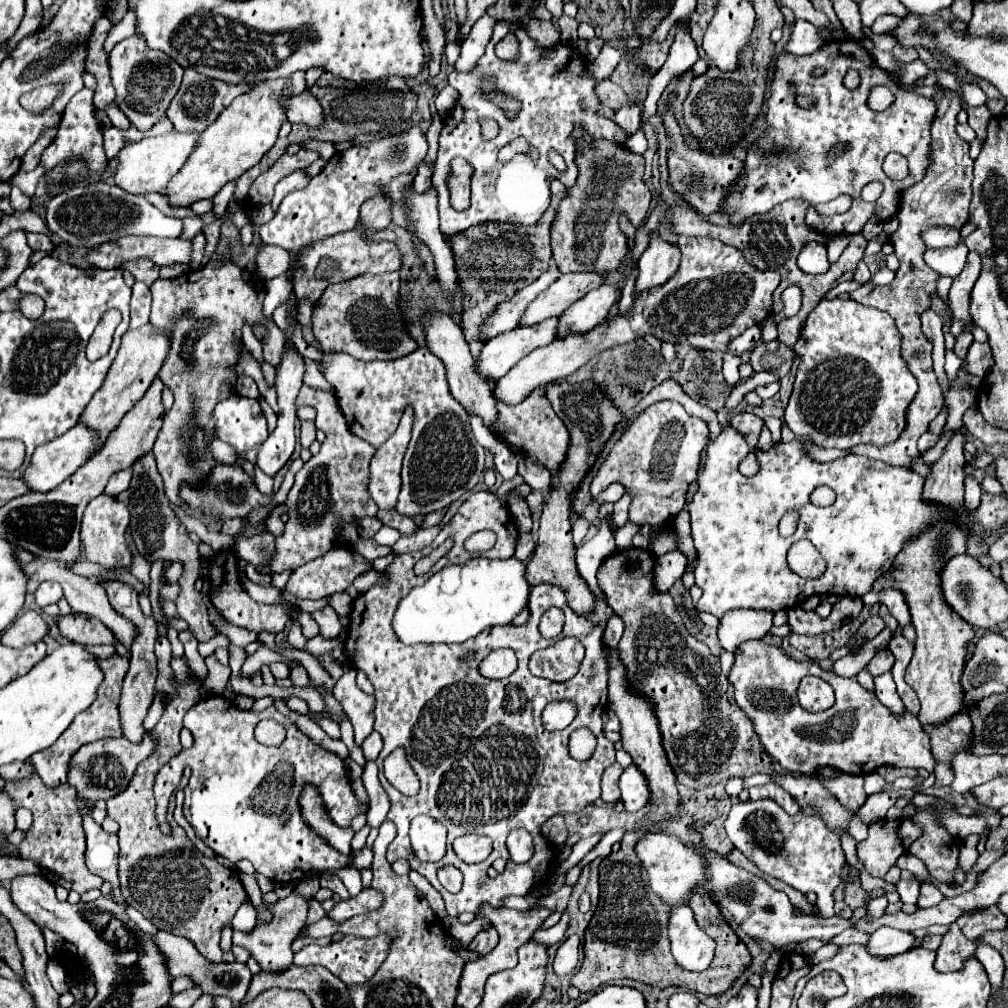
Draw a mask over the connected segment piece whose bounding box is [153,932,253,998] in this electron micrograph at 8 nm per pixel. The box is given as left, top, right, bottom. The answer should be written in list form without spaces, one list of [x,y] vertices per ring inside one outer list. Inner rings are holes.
[[[159,932],[155,938],[157,946],[161,948],[161,952],[167,956],[167,962],[169,962],[169,974],[173,978],[177,976],[183,976],[183,974],[189,974],[197,980],[197,986],[205,992],[205,994],[211,994],[211,996],[241,996],[245,998],[247,994],[247,988],[251,984],[251,972],[247,968],[247,964],[241,964],[241,962],[233,962],[233,964],[225,964],[225,962],[219,962],[219,964],[211,964],[207,958],[203,958],[197,948],[193,946],[191,940],[187,938],[181,938],[181,936],[175,936],[175,934],[169,934],[169,932]]]

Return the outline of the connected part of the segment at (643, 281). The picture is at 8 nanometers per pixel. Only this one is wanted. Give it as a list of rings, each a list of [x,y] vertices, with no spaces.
[[[653,238],[649,248],[637,262],[637,282],[635,282],[635,296],[643,290],[655,288],[665,284],[673,272],[677,272],[681,260],[679,246],[671,246],[661,238]]]

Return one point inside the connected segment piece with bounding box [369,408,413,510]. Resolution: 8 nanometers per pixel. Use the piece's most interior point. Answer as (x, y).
(385, 482)

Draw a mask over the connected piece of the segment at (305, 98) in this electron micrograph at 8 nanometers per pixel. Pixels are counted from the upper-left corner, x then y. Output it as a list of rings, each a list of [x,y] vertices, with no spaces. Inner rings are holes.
[[[309,90],[301,92],[299,96],[283,98],[281,106],[283,106],[289,122],[301,122],[311,128],[319,128],[323,122],[323,110],[321,110],[317,98]]]

